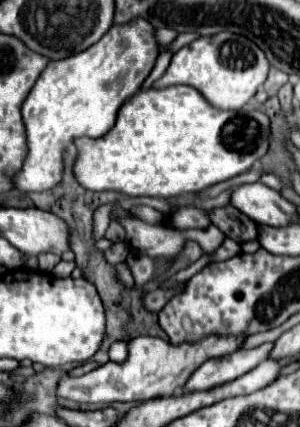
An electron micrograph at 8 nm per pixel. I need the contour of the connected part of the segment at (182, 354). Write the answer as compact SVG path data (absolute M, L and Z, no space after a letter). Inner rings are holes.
M140 336L130 340L128 360L124 364L104 364L80 378L64 376L58 384L56 394L62 398L70 398L76 402L140 402L156 396L172 396L178 394L192 372L206 362L208 358L220 358L238 350L244 342L236 340L236 336L208 336L208 340L200 340L200 344L168 344L162 338Z

